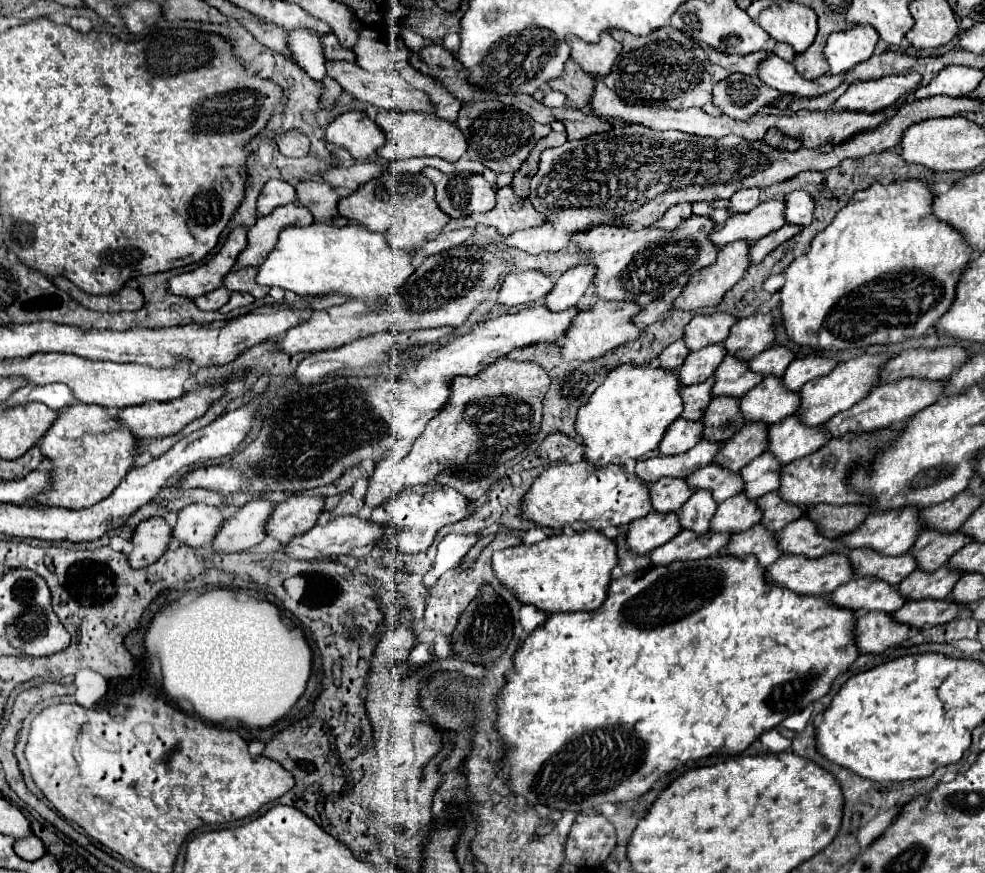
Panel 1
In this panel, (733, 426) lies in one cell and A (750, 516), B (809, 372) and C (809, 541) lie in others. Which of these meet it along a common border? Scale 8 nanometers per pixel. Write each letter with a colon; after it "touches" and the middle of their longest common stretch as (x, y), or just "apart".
A: apart
B: apart
C: apart

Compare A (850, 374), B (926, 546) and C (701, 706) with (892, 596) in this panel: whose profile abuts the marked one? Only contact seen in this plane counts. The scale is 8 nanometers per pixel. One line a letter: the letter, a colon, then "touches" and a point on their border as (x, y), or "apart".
A: apart
B: apart
C: touches (841, 606)

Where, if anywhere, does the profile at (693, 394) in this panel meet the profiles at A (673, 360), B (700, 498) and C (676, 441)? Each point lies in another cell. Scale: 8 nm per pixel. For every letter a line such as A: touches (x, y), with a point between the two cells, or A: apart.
A: apart
B: apart
C: touches (690, 419)

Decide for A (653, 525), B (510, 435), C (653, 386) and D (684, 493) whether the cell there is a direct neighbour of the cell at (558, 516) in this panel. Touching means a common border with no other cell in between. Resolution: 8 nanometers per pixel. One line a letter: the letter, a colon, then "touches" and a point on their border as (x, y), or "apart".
A: touches (640, 517)
B: apart
C: touches (601, 466)
D: touches (650, 499)

